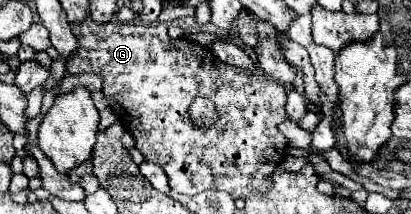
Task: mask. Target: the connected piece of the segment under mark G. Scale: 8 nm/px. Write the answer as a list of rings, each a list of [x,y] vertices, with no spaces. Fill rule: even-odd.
[[[89,16],[83,20],[83,24],[71,24],[71,30],[79,42],[79,52],[67,60],[67,72],[99,72],[103,76],[103,94],[109,106],[135,138],[139,152],[165,170],[171,190],[179,194],[225,190],[233,198],[239,198],[249,196],[251,190],[269,188],[271,172],[279,166],[279,162],[273,162],[273,152],[283,156],[287,148],[287,138],[277,128],[287,118],[287,92],[283,84],[267,78],[261,70],[247,72],[243,68],[229,66],[215,58],[209,48],[203,48],[197,42],[187,38],[171,38],[163,24],[99,24]],[[195,96],[205,96],[219,108],[219,120],[209,130],[193,128],[191,120],[187,120],[187,108]]]

